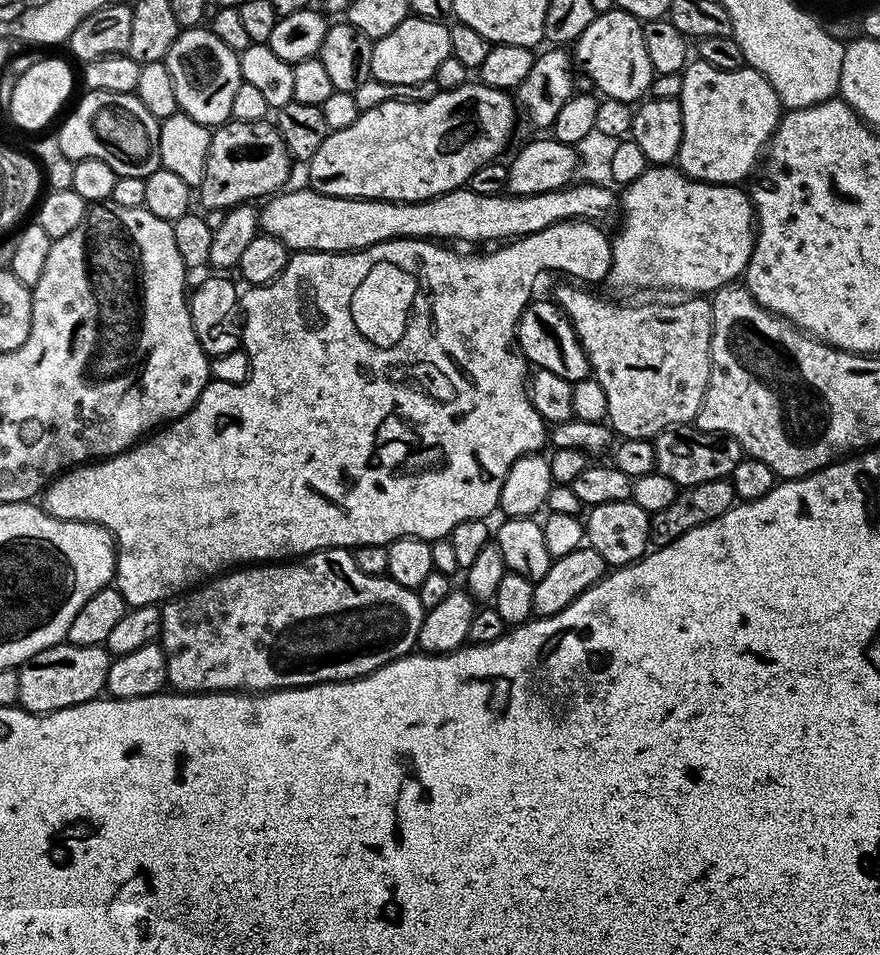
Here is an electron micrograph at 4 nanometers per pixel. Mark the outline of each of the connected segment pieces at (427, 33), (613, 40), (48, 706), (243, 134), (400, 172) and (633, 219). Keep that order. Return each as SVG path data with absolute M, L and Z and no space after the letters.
M409 14L386 38L378 38L370 54L371 79L390 82L394 86L410 86L430 80L433 74L452 55L449 25L439 20L427 20L425 16Z
M614 7L609 12L596 15L594 22L576 39L574 60L584 67L584 72L604 91L609 100L636 102L651 89L654 73L650 66L650 54L642 39L644 25L637 16Z
M65 642L42 650L18 669L19 707L25 712L47 714L95 700L106 689L106 674L112 662L113 657L104 646L79 648Z
M231 119L212 132L210 150L206 158L206 170L202 182L198 185L198 204L201 204L199 207L204 210L211 208L227 210L235 208L238 204L259 201L259 196L271 197L287 185L284 183L287 182L292 167L294 167L294 161L286 150L286 142L282 142L282 134L277 130L275 123L268 120L238 122Z
M469 82L454 90L440 91L438 94L418 102L382 102L370 110L361 112L358 118L354 118L354 122L350 122L350 126L337 132L329 131L326 142L322 142L322 146L318 146L318 154L314 154L311 160L307 161L309 180L307 183L313 192L323 196L341 196L352 200L395 200L401 204L418 204L421 200L432 200L436 196L454 191L455 188L465 187L483 164L493 163L499 157L496 155L507 146L508 139L511 138L512 131L516 128L516 112L518 116L517 101L509 93L479 82Z
M650 166L634 183L619 193L618 208L624 211L624 225L617 230L616 236L611 237L612 265L606 277L606 283L620 292L632 292L635 288L669 288L672 292L684 292L680 294L711 294L717 292L722 286L739 281L752 257L752 251L756 245L756 210L752 207L752 198L743 187L735 184L703 184L701 180L692 180L684 175L676 166Z

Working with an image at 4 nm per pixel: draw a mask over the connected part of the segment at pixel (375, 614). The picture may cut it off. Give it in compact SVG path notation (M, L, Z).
M326 548L319 552L310 552L306 556L291 562L264 562L259 566L240 566L229 570L183 594L177 594L171 600L163 601L160 608L160 634L158 643L166 654L166 670L169 685L180 694L199 694L201 692L243 692L245 694L263 694L279 692L286 688L309 688L312 684L330 684L341 680L356 680L359 676L368 676L377 672L395 660L409 655L417 647L418 630L426 609L413 589L398 586L398 582L387 576L362 574L354 562L352 552L347 548Z

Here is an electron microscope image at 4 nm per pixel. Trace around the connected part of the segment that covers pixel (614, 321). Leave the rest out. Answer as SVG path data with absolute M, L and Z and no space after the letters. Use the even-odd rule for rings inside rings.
M572 284L562 285L554 295L586 350L589 369L606 393L607 423L617 437L652 440L662 430L692 424L696 419L712 369L712 306L704 298L681 300L681 304L619 304Z

